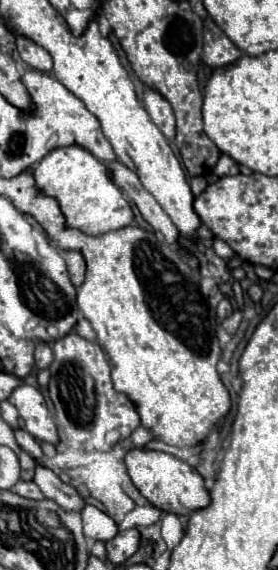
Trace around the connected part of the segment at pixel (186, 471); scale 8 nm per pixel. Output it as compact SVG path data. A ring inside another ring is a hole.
M133 449L125 457L127 471L135 483L135 487L141 491L141 495L155 505L157 509L173 515L189 515L197 509L203 509L211 503L209 491L205 487L203 477L197 473L195 467L189 463L163 453L163 451L147 451L147 449Z

